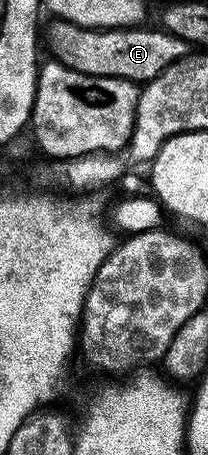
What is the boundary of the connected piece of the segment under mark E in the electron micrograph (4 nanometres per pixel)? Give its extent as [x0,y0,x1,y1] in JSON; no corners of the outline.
[42,17,190,85]

